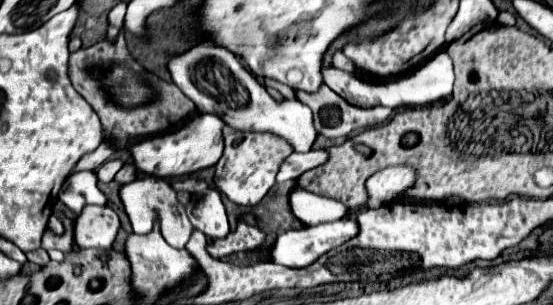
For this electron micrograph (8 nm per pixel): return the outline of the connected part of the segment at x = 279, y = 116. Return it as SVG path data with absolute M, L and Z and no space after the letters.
M200 41L186 53L170 59L168 71L184 95L194 101L198 113L216 113L226 125L238 131L270 131L288 141L298 153L308 153L312 149L316 127L310 107L298 99L276 101L230 51L210 41Z

